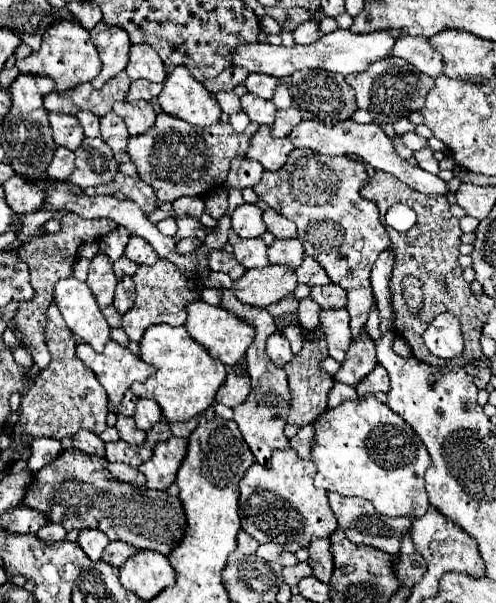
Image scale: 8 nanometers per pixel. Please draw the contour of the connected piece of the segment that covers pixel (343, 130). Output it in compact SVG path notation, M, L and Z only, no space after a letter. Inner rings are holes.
M301 120L289 134L287 138L293 142L295 148L311 148L319 154L329 154L329 156L345 156L345 154L357 154L361 156L369 166L377 168L377 170L383 170L383 172L389 172L393 174L397 180L405 182L407 186L415 188L417 192L423 192L423 194L439 194L439 196L447 196L451 194L451 188L447 186L445 180L441 180L439 176L435 174L429 174L417 166L411 166L407 160L399 158L395 154L395 148L391 146L391 140L385 136L385 132L381 130L381 126L377 124L357 124L353 120L345 120L345 122L339 122L337 126L325 126L323 122L319 120Z

